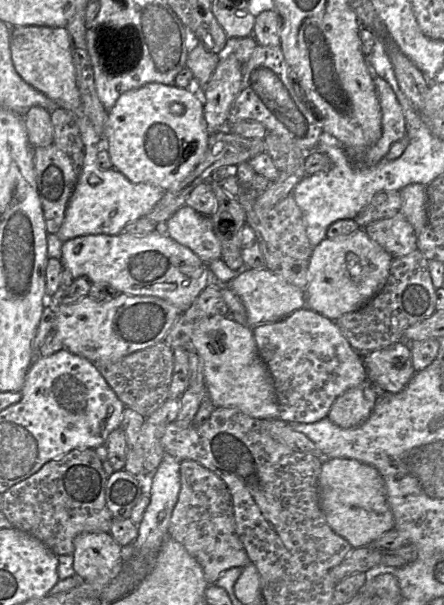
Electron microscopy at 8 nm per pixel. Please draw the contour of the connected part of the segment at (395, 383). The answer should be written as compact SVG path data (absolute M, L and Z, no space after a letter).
M407 342L361 354L367 378L382 393L396 394L405 389L415 374Z

